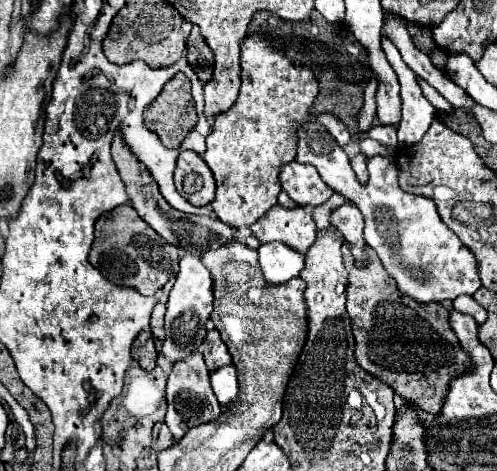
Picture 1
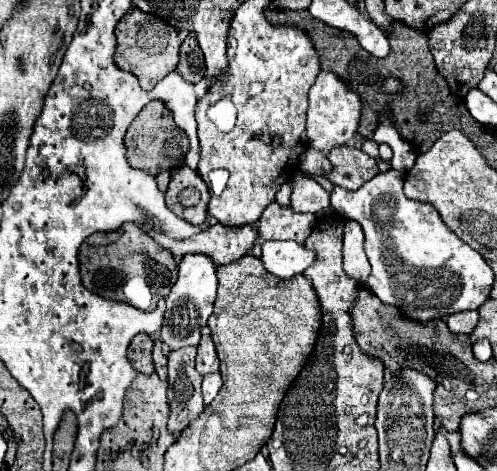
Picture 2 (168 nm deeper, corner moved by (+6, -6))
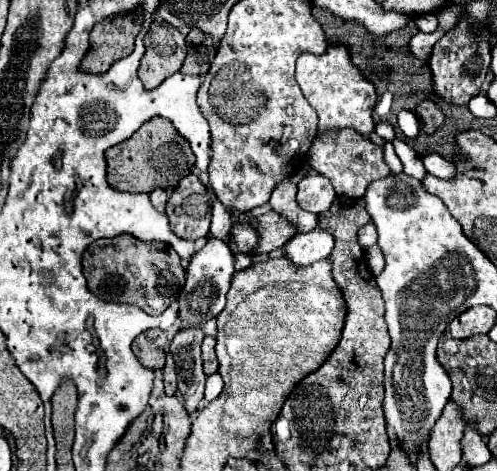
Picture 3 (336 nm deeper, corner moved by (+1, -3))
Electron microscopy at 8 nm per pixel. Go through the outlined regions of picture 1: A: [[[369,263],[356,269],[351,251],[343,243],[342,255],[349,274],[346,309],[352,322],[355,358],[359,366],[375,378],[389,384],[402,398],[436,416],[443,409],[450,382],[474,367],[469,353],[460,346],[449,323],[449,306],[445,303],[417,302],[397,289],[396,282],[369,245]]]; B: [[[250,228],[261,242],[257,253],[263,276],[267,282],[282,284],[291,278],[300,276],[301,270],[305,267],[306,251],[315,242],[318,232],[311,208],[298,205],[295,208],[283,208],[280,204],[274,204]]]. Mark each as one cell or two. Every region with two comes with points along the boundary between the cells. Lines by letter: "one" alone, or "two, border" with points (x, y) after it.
A: one
B: two, border (261, 244), (274, 240), (282, 241), (294, 249), (305, 253)

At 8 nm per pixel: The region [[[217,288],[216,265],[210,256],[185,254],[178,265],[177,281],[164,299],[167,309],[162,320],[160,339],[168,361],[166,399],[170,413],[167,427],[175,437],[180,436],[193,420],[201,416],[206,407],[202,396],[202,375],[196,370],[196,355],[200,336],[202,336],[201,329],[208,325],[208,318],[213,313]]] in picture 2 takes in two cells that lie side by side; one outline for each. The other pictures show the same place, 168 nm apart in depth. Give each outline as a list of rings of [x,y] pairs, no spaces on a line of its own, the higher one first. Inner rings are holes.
[[[185,254],[178,265],[178,278],[173,284],[169,294],[165,297],[167,309],[164,312],[163,328],[161,328],[161,343],[165,352],[175,351],[188,346],[198,347],[200,342],[201,329],[208,325],[208,318],[213,313],[214,300],[218,288],[215,262],[210,256],[204,254]]]
[[[188,346],[175,351],[166,352],[168,378],[168,390],[166,399],[169,405],[170,413],[167,421],[169,432],[175,437],[181,435],[181,432],[189,424],[201,416],[205,410],[206,404],[202,396],[202,375],[196,370],[197,347]]]

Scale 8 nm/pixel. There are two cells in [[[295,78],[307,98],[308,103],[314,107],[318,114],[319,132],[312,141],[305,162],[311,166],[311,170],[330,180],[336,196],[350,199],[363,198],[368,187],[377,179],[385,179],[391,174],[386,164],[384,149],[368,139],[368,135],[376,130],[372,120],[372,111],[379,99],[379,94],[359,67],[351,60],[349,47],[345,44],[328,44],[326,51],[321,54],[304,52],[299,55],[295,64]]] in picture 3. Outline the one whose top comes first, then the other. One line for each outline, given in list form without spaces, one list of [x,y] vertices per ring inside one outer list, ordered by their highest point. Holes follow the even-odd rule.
[[[328,44],[326,51],[321,54],[302,53],[296,60],[295,78],[308,103],[318,114],[320,131],[352,128],[356,129],[358,134],[368,137],[376,130],[372,111],[379,94],[373,83],[364,77],[359,67],[351,60],[347,45]]]
[[[352,128],[319,131],[312,141],[305,162],[311,166],[313,172],[330,180],[336,196],[363,198],[371,183],[377,179],[385,179],[391,174],[385,161],[383,147],[375,145],[368,138]]]

